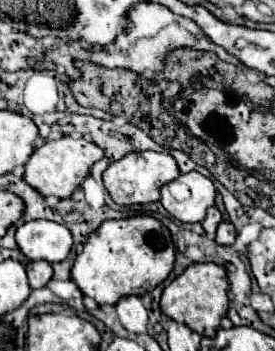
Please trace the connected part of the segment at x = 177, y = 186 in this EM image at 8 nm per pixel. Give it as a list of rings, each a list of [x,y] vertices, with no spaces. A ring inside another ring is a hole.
[[[187,172],[161,188],[161,204],[181,222],[201,222],[207,208],[215,204],[215,194],[217,190],[207,176]]]

